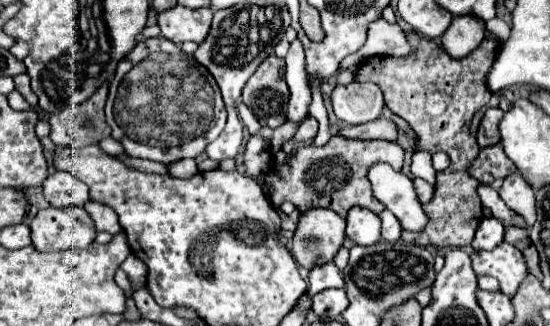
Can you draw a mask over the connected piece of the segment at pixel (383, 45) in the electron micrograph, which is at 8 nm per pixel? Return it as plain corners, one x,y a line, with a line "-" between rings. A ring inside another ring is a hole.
379,18
367,26
367,42
357,52
359,60
367,56
405,56
411,54
411,46
399,28
399,24
389,24
387,20

